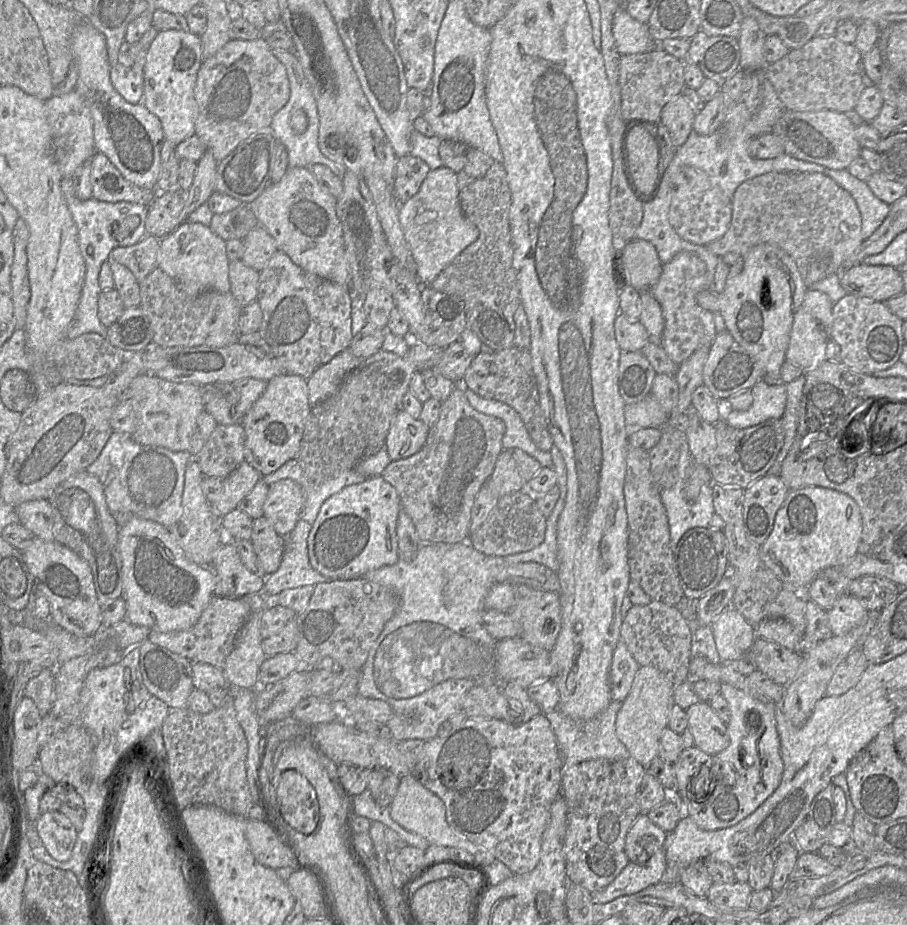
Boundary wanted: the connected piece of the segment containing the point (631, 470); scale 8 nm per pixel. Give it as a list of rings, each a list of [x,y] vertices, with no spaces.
[[[627,446],[627,456],[626,456],[626,475],[625,475],[625,483],[624,483],[624,498],[625,498],[625,507],[627,512],[627,519],[628,519],[628,564],[630,568],[630,577],[632,582],[636,583],[641,587],[641,589],[648,594],[648,596],[652,600],[657,600],[662,603],[677,606],[678,603],[683,598],[683,590],[680,586],[679,580],[674,570],[674,550],[670,545],[670,529],[669,523],[667,518],[666,509],[661,501],[661,489],[658,485],[656,485],[653,481],[651,472],[650,472],[650,463],[649,463],[649,451],[644,451],[642,449],[633,448],[631,446]]]

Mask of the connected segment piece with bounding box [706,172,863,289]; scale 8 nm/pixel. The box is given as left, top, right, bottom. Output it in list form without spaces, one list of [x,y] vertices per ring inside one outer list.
[[[771,172],[764,175],[754,177],[750,180],[742,183],[734,192],[731,200],[732,205],[732,219],[730,226],[726,233],[718,240],[706,245],[707,249],[717,256],[724,256],[728,252],[733,252],[744,257],[753,247],[760,244],[771,244],[785,250],[795,261],[798,270],[801,274],[802,280],[806,287],[821,281],[822,279],[832,275],[839,274],[843,269],[843,263],[845,260],[854,253],[863,243],[862,237],[862,219],[860,211],[853,197],[844,188],[838,185],[832,178],[821,173],[799,173],[799,172],[787,172],[776,173]]]

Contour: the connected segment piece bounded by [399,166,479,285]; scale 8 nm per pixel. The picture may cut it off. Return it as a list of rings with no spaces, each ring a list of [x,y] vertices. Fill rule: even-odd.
[[[446,166],[430,170],[419,191],[399,204],[399,221],[416,263],[417,278],[422,285],[430,285],[479,235],[477,227],[463,215],[456,173]]]

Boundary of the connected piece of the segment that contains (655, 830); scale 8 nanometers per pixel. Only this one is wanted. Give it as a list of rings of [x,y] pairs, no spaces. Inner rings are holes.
[[[641,814],[626,835],[625,853],[631,862],[636,863],[643,853],[652,856],[662,849],[667,835],[648,815]]]

